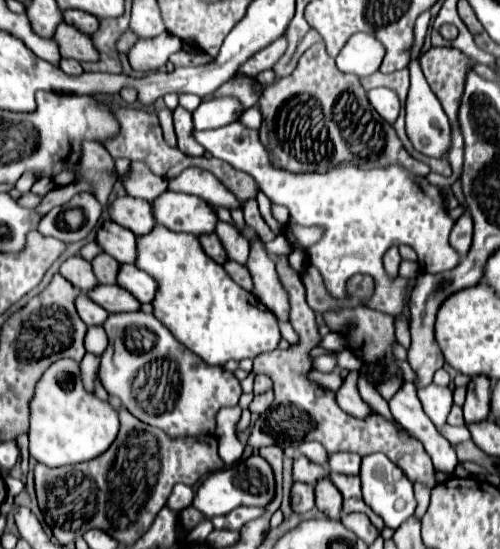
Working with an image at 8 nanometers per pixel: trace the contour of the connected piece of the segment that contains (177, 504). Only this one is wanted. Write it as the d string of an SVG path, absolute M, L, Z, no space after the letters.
M176 485L166 505L168 505L172 511L180 513L182 509L190 507L192 501L194 501L194 491L192 491L192 487L188 487L188 485Z

